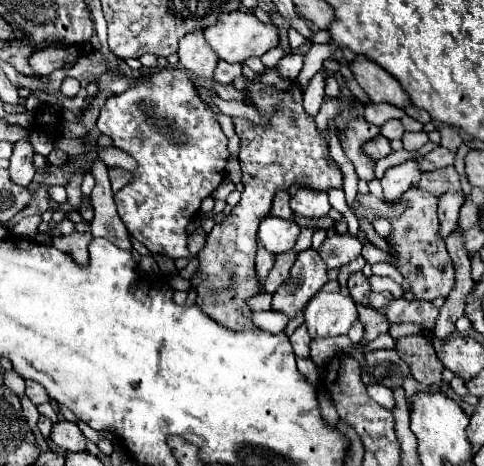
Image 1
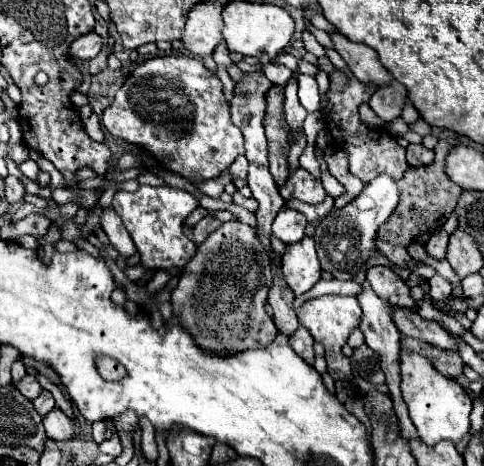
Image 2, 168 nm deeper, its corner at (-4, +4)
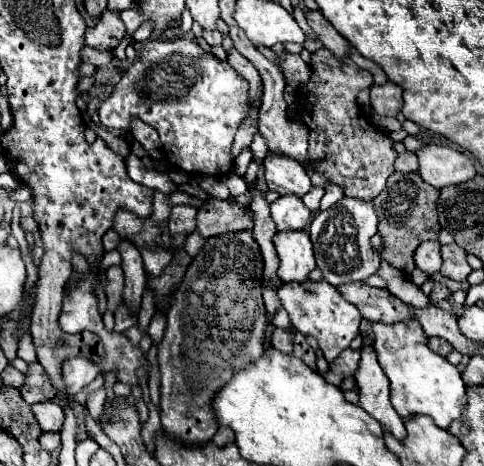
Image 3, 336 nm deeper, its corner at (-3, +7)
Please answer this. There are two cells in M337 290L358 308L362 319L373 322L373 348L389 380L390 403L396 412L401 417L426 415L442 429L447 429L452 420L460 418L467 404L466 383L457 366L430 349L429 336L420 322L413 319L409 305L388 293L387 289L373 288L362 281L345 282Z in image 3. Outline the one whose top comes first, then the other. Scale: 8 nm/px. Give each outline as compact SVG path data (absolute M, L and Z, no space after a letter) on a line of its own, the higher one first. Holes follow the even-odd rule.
M362 281L345 282L337 287L345 300L354 304L362 319L369 322L395 324L404 319L413 319L409 305L387 292L387 289L373 288Z
M404 319L395 324L373 322L373 348L382 371L390 383L390 403L401 417L412 415L426 415L432 418L437 427L447 429L455 418L460 418L467 404L466 383L460 374L460 370L453 366L446 357L433 352L429 345L429 336L422 329L420 322L415 319Z

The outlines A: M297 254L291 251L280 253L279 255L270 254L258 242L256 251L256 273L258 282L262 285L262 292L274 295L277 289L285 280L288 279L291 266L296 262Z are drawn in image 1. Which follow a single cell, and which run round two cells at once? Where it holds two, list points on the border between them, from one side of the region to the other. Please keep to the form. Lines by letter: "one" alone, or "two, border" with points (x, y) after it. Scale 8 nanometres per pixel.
A: two, border (276, 256), (272, 267), (264, 279), (263, 286)

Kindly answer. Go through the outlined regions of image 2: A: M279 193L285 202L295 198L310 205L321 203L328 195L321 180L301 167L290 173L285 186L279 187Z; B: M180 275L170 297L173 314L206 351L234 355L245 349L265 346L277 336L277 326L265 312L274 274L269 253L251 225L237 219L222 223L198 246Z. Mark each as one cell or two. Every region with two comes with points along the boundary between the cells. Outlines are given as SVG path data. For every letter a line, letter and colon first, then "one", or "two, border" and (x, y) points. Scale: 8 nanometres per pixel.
A: one
B: one

